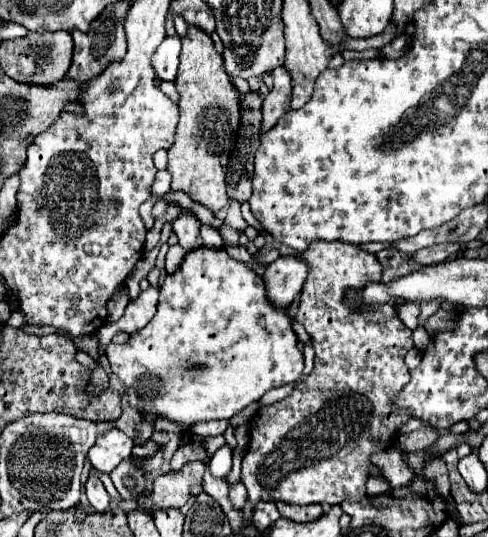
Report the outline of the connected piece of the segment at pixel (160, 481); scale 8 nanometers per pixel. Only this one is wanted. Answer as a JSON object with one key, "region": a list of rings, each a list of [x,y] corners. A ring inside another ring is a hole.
{"region":[[[191,462],[183,466],[181,472],[167,472],[159,476],[153,484],[149,496],[139,496],[137,510],[141,512],[157,512],[167,508],[181,508],[189,500],[191,486],[201,486],[205,466],[203,462]]]}

